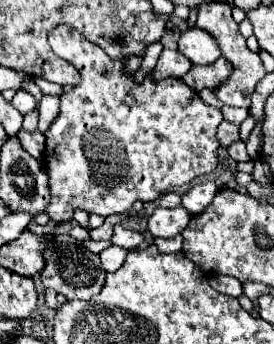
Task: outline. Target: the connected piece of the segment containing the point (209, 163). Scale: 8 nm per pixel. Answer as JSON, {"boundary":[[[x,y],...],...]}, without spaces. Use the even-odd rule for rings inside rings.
{"boundary":[[[59,26],[55,28],[51,34],[49,34],[49,44],[53,48],[53,52],[67,60],[69,64],[73,64],[79,74],[81,74],[81,82],[65,92],[61,96],[61,108],[59,108],[59,116],[51,122],[49,130],[45,132],[45,158],[43,158],[43,166],[45,166],[45,172],[49,176],[49,190],[51,190],[51,204],[47,206],[47,214],[51,216],[51,222],[69,222],[73,218],[73,212],[79,208],[79,210],[85,210],[87,214],[99,214],[99,216],[109,216],[109,214],[121,214],[121,212],[127,212],[131,208],[131,204],[135,200],[141,200],[141,202],[151,202],[151,200],[157,200],[159,196],[163,196],[165,192],[171,192],[173,188],[177,186],[185,186],[189,182],[193,182],[195,178],[199,176],[205,176],[205,174],[211,174],[215,168],[217,168],[217,148],[219,148],[219,138],[217,138],[217,126],[221,124],[223,120],[223,114],[219,108],[215,106],[209,106],[205,104],[199,94],[195,90],[191,90],[185,82],[181,82],[179,78],[165,78],[163,82],[155,82],[151,78],[151,72],[147,72],[147,76],[143,78],[143,82],[135,82],[133,74],[127,74],[125,72],[125,62],[115,62],[113,58],[107,56],[107,52],[101,48],[101,46],[95,46],[91,42],[87,42],[87,38],[83,38],[83,34],[79,34],[77,30],[69,28],[69,26]],[[85,112],[85,120],[87,120],[87,130],[89,130],[89,120],[91,120],[91,130],[93,130],[93,120],[95,120],[95,148],[85,148],[85,138],[81,136],[81,116]]]}

